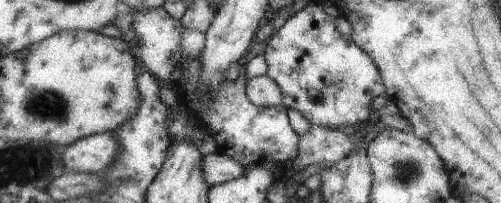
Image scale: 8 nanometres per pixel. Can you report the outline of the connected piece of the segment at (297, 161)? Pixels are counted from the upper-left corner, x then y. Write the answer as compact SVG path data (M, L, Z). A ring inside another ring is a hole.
M309 124L308 132L298 136L298 152L291 162L298 170L318 162L327 166L343 159L354 148L354 142L340 128Z

